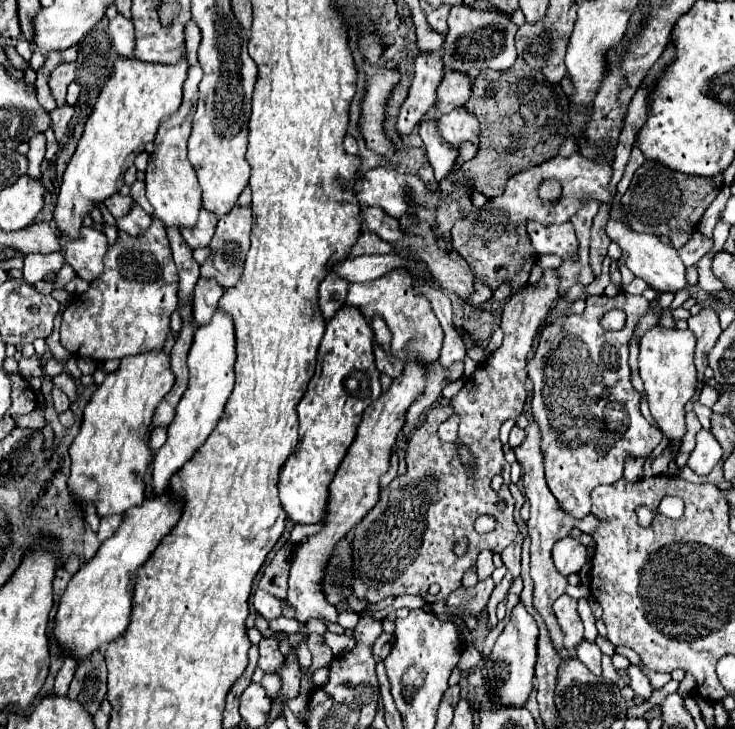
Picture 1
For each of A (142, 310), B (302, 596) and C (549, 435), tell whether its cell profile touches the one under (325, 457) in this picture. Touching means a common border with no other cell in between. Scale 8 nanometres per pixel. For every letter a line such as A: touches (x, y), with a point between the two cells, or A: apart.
A: apart
B: touches (345, 455)
C: apart

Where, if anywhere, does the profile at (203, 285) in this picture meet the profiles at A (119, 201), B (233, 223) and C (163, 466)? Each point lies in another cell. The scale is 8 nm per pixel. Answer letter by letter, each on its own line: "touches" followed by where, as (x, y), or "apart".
A: apart
B: touches (215, 280)
C: touches (207, 322)

